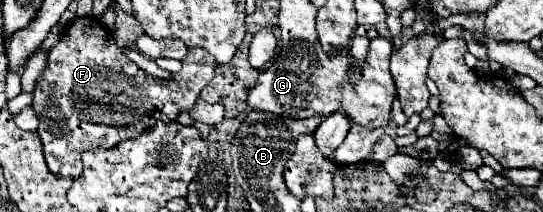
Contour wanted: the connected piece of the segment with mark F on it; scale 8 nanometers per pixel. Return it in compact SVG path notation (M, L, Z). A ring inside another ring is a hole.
M82 16L76 18L70 28L64 30L60 42L48 52L46 68L36 80L34 88L34 100L32 108L40 120L38 134L44 144L44 156L46 164L52 174L56 176L70 176L76 178L82 172L82 160L80 154L84 150L94 148L114 148L124 138L140 136L144 128L152 126L152 120L176 120L180 110L190 110L190 106L196 102L200 90L212 80L214 66L218 62L208 56L208 52L194 48L194 66L190 66L190 72L194 72L194 78L190 74L190 80L186 82L170 82L170 80L154 80L144 70L140 70L134 62L126 58L126 54L116 46L112 34L100 26L96 18Z

